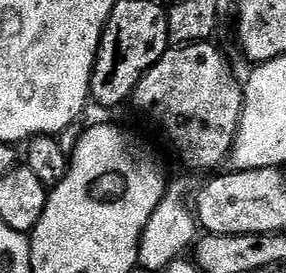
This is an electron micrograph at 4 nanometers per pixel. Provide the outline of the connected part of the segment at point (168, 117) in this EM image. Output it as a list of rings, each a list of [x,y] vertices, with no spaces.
[[[207,41],[189,42],[187,46],[173,45],[164,53],[162,60],[158,60],[158,64],[154,64],[154,68],[142,76],[130,99],[131,105],[136,105],[150,121],[157,122],[164,129],[177,156],[192,170],[215,171],[220,168],[215,166],[220,166],[223,162],[225,165],[229,161],[244,111],[244,87],[241,79],[236,79],[236,70],[232,67],[231,60],[212,45],[216,44]]]

